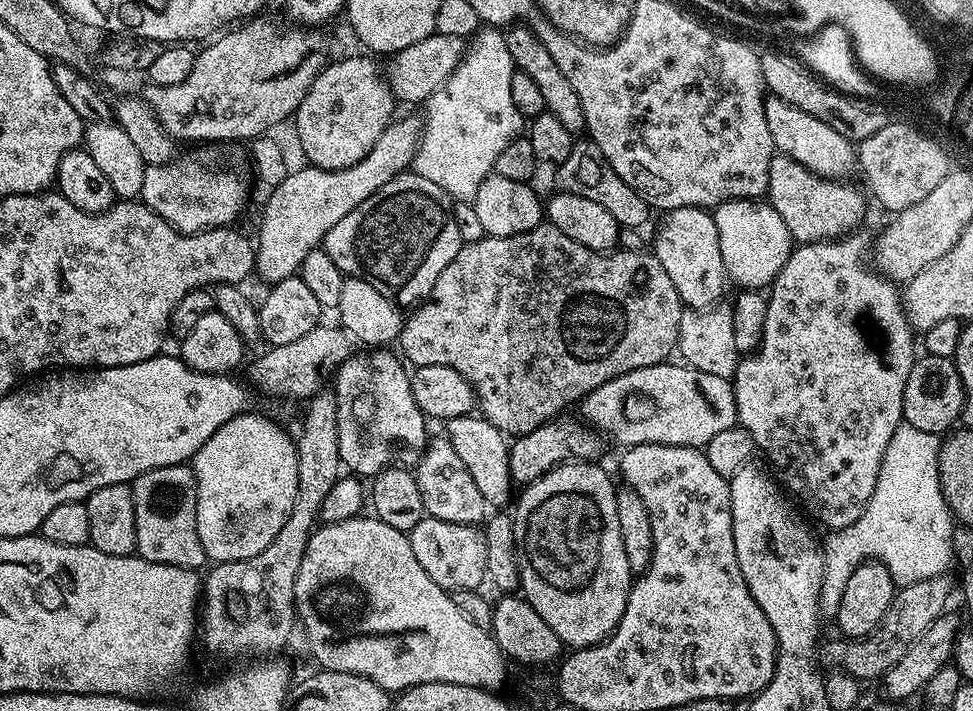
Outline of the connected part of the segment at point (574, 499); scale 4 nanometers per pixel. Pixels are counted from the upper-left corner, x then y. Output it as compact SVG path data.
M569 462L560 464L557 468L551 468L542 478L538 478L533 484L523 485L520 497L515 497L516 512L511 513L514 522L514 538L516 539L516 561L520 571L519 591L538 614L542 614L546 626L558 634L561 645L571 646L573 649L590 648L593 644L602 644L620 624L622 614L626 610L628 601L628 591L634 583L634 574L630 570L630 562L626 562L626 550L622 546L622 533L618 530L618 510L616 509L616 489L617 485L612 484L612 480L599 468L596 462Z

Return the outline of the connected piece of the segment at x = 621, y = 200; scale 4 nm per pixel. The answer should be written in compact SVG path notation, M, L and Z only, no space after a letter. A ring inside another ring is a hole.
M580 138L573 143L570 158L562 162L555 169L556 188L562 192L578 194L582 198L590 198L590 202L598 202L609 214L614 217L614 222L620 224L621 229L640 228L648 220L650 209L648 204L633 188L626 186L618 174L614 174L614 166L606 162L602 150L590 138ZM584 139L584 140L580 140Z

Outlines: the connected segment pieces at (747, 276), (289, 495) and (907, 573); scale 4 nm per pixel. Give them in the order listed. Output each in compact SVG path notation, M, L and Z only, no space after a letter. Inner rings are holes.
M763 199L728 200L711 213L718 228L724 274L744 290L764 290L771 285L792 252L794 241L786 222Z
M245 410L240 415L230 418L230 422L226 422L226 426L219 428L196 451L190 461L190 467L196 479L196 525L198 526L198 538L204 547L205 557L209 561L225 564L235 560L254 558L258 554L262 554L262 550L266 550L266 546L270 546L270 542L274 542L278 530L282 530L282 526L286 526L286 518L290 518L294 506L294 494L298 494L298 458L296 457L295 439L291 435L288 437L274 421L267 420L264 416L255 416L252 410Z
M901 423L898 426L898 430L894 434L894 438L890 438L890 446L886 450L884 455L884 461L880 467L880 473L878 474L878 482L876 483L876 489L874 490L870 502L866 506L866 510L858 518L858 522L854 522L850 526L833 531L832 536L828 541L823 541L822 551L824 553L824 581L822 582L822 590L820 591L820 611L825 617L835 617L838 610L838 602L842 598L842 590L846 590L846 582L850 579L850 574L854 574L854 570L863 564L866 560L878 560L880 563L886 566L886 570L890 570L890 578L898 586L906 584L913 584L914 582L922 582L923 580L929 580L935 576L943 576L949 571L948 567L953 567L954 557L952 554L952 530L954 527L954 517L948 510L948 503L946 498L942 494L942 486L940 485L940 475L938 474L938 462L940 461L940 446L942 440L937 433L927 432L926 430L914 430L914 426Z

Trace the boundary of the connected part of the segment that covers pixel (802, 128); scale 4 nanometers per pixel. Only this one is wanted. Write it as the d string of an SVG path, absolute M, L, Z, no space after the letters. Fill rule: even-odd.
M769 95L764 102L766 110L766 126L770 126L770 138L774 138L774 146L781 156L789 156L794 162L804 164L814 174L828 176L832 180L848 178L858 168L858 152L853 141L842 138L838 130L826 126L826 122L818 122L814 114L806 114L806 110L798 110L798 106L790 106L782 98Z

